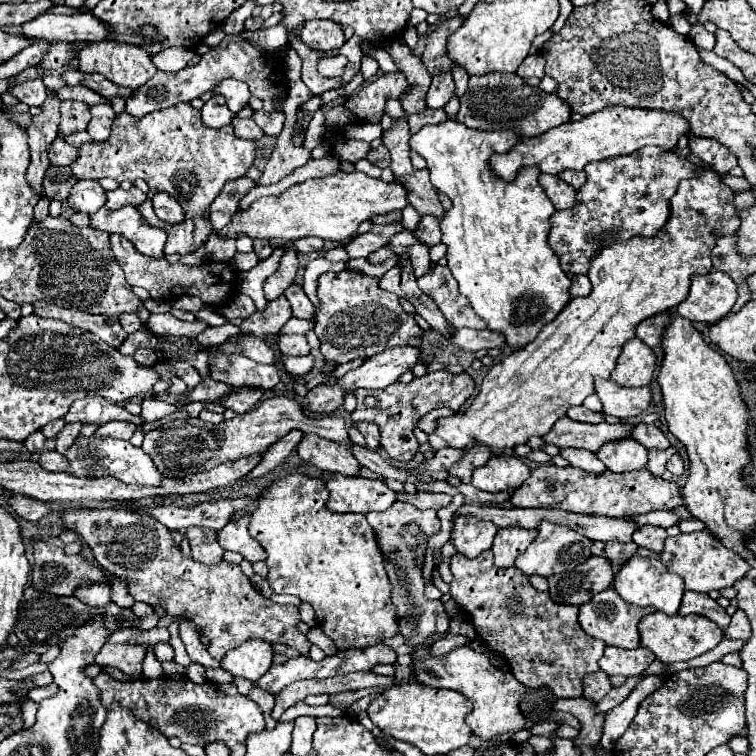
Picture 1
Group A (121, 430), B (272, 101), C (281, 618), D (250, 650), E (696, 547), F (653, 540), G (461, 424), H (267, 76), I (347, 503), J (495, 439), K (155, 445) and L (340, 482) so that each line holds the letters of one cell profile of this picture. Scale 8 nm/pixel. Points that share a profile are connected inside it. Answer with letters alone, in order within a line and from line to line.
A
B H
C
D
E
F
G J
I L
K

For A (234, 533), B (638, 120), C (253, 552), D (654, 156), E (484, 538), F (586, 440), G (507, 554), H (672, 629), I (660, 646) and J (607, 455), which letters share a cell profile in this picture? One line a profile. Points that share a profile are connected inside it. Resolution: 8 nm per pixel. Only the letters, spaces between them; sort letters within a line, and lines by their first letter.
A C
B
D
E
F
G
H I
J

